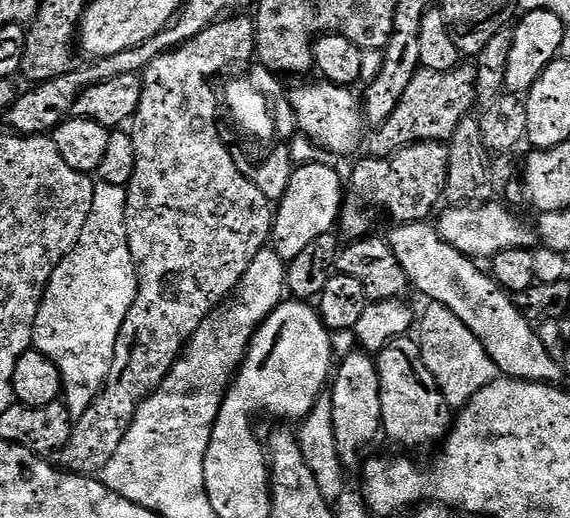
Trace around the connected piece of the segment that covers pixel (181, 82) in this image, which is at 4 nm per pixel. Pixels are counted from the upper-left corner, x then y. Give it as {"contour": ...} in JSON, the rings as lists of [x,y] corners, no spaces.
{"contour":[[[227,16],[220,21],[211,23],[197,36],[190,38],[188,42],[183,42],[175,49],[168,50],[166,54],[157,56],[149,63],[146,70],[142,71],[141,104],[133,119],[135,130],[130,131],[133,144],[137,148],[137,168],[133,172],[131,183],[125,188],[127,191],[125,232],[129,240],[129,252],[132,260],[135,261],[135,268],[139,275],[139,287],[129,312],[125,312],[125,324],[121,324],[121,332],[117,332],[117,348],[113,348],[113,364],[109,368],[109,376],[105,376],[105,384],[93,400],[93,404],[89,404],[89,408],[85,408],[85,412],[80,418],[74,419],[69,440],[61,451],[64,462],[62,465],[68,471],[95,476],[103,471],[105,464],[109,464],[109,460],[113,460],[113,452],[117,452],[117,447],[121,445],[125,432],[129,432],[129,424],[133,424],[133,416],[137,412],[137,408],[159,387],[161,380],[165,380],[165,376],[173,368],[175,361],[179,359],[184,346],[193,336],[193,332],[197,332],[197,328],[215,311],[216,306],[231,297],[241,280],[241,276],[245,276],[245,268],[249,268],[253,256],[257,256],[257,252],[261,252],[268,245],[272,228],[273,202],[263,196],[260,189],[238,170],[233,156],[219,139],[220,123],[215,122],[215,90],[211,87],[210,80],[207,79],[217,77],[226,66],[231,66],[234,62],[247,64],[256,57],[255,24],[250,17],[243,17],[247,16]]]}

